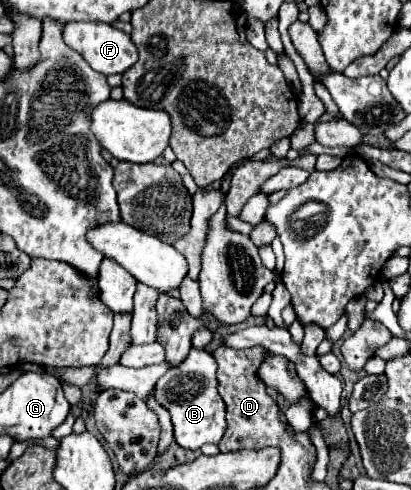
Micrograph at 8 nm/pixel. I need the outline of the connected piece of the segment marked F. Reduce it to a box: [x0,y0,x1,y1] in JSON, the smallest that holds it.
[63,22,137,76]

